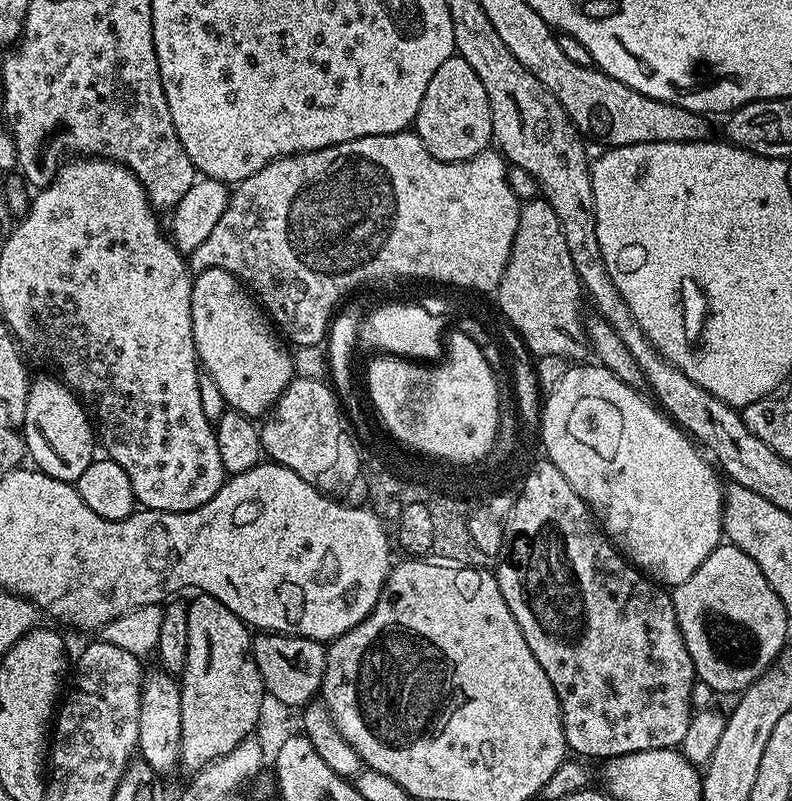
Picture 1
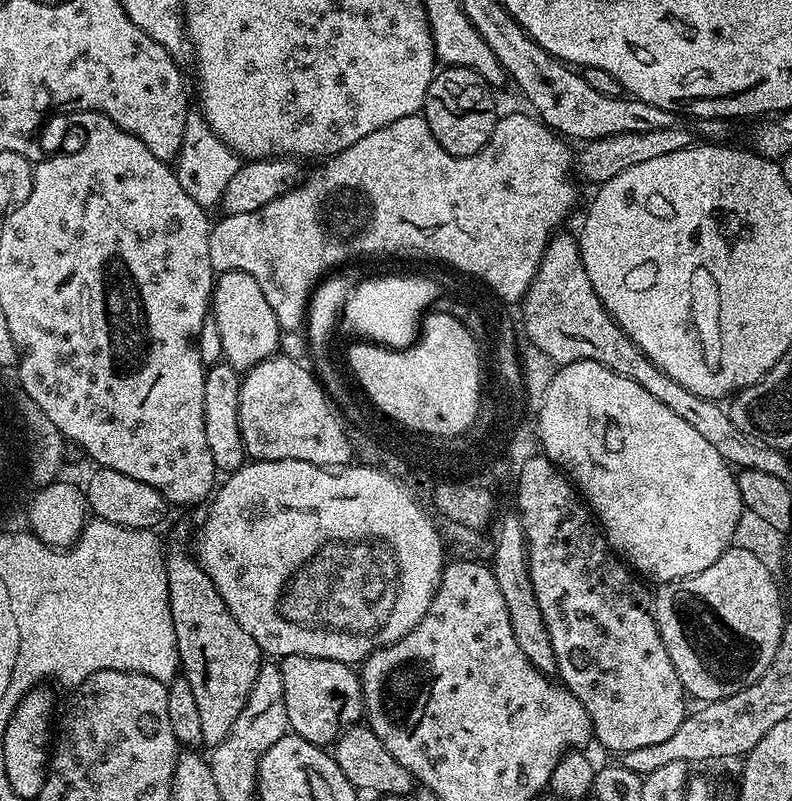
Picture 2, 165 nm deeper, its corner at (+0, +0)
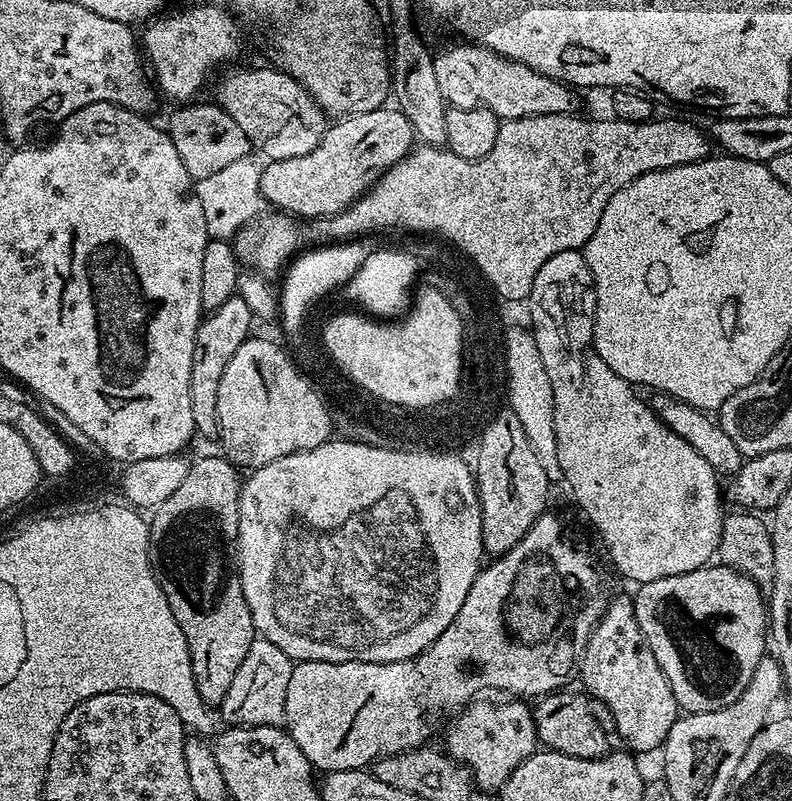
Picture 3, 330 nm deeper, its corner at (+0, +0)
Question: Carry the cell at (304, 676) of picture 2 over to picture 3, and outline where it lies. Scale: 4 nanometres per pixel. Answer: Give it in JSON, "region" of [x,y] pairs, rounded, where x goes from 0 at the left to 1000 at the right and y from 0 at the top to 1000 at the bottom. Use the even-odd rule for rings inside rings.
{"region":[[[692,637],[679,647],[679,652],[674,652],[674,657],[667,663],[664,672],[659,672],[659,677],[654,677],[654,682],[649,682],[649,687],[644,687],[636,694],[628,694],[616,703],[607,708],[606,715],[598,722],[598,727],[593,732],[593,742],[588,742],[588,752],[583,752],[583,762],[578,762],[573,777],[568,777],[568,782],[563,782],[563,787],[558,787],[558,792],[537,814],[530,814],[519,824],[504,824],[491,829],[473,829],[472,826],[457,826],[456,824],[443,824],[442,826],[380,824],[370,833],[366,841],[366,856],[361,856],[361,896],[359,904],[364,918],[371,921],[376,936],[381,936],[381,941],[386,941],[386,946],[394,953],[395,960],[404,963],[405,959],[405,965],[409,966],[447,961],[448,959],[460,961],[485,944],[516,939],[520,934],[539,930],[542,928],[540,918],[545,914],[545,903],[559,889],[572,888],[571,890],[574,890],[577,886],[595,879],[597,874],[602,873],[604,866],[615,865],[611,864],[615,859],[628,859],[631,864],[641,864],[636,866],[646,871],[668,871],[667,869],[686,871],[716,855],[712,853],[721,844],[725,844],[729,838],[732,820],[736,819],[747,795],[747,787],[758,780],[758,773],[763,770],[763,763],[770,753],[768,734],[763,730],[763,724],[758,720],[758,714],[753,710],[746,692],[740,685],[731,684],[725,675],[716,674],[712,670],[711,652],[697,640],[697,637]]]}

